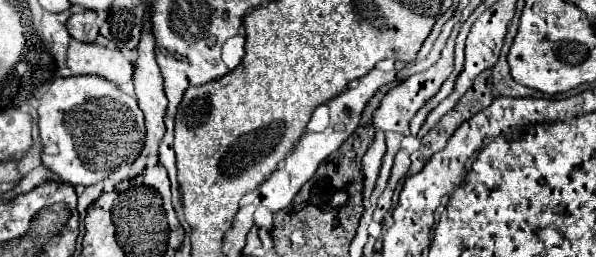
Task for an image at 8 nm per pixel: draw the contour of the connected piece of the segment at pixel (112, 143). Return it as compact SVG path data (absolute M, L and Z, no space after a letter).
M74 75L66 79L54 79L50 89L40 97L38 107L38 127L42 141L42 163L60 179L70 185L96 185L104 181L114 169L122 163L134 163L144 147L144 117L138 107L138 101L124 91L120 91L114 83L98 77L98 75Z

